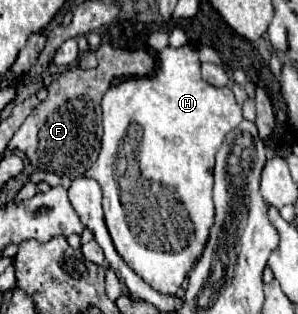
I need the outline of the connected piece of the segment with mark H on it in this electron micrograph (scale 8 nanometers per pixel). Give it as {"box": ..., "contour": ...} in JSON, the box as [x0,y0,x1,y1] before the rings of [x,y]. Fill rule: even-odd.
{"box":[85,46,243,295],"contour":[[[183,46],[183,48],[165,48],[159,52],[159,68],[157,72],[153,72],[151,76],[141,76],[141,78],[129,78],[117,86],[111,86],[107,90],[107,94],[101,100],[101,120],[103,120],[103,140],[101,140],[101,150],[99,150],[99,158],[97,162],[93,162],[93,166],[85,172],[87,178],[93,178],[101,184],[103,188],[103,210],[105,210],[105,222],[109,226],[109,234],[113,238],[113,244],[119,252],[119,256],[129,264],[129,268],[141,276],[153,290],[157,290],[161,294],[176,295],[177,290],[181,288],[185,276],[189,274],[189,270],[193,268],[193,264],[199,260],[201,252],[205,250],[205,244],[209,240],[209,228],[213,226],[213,216],[215,216],[215,206],[213,206],[213,166],[215,166],[215,154],[221,148],[225,136],[237,128],[237,124],[243,120],[241,116],[241,106],[237,104],[231,88],[213,88],[211,84],[207,84],[201,78],[199,72],[199,56],[197,50],[191,46]]]}

